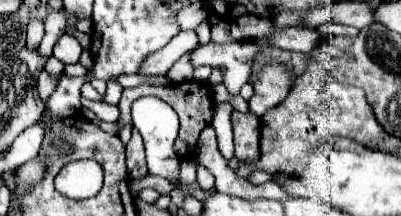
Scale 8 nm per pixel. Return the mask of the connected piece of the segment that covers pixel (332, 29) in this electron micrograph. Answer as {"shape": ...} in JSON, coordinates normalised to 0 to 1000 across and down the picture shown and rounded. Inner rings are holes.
{"shape":[[[813,106],[803,125],[793,125],[793,144],[813,171],[813,162],[873,162],[883,171],[893,153],[888,125],[863,125],[863,116],[843,116],[843,106]]]}

